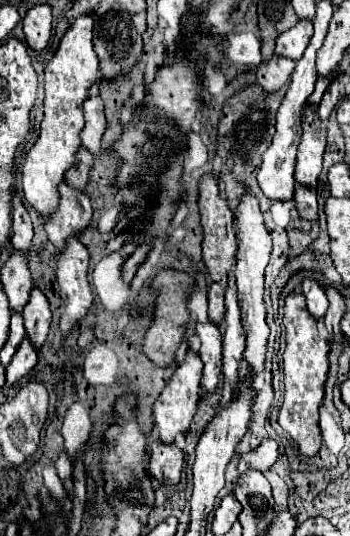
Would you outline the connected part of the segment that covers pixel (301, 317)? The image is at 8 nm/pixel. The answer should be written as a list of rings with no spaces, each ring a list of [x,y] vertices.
[[[311,278],[303,280],[303,294],[297,294],[297,292],[289,294],[283,306],[283,324],[287,330],[287,346],[283,352],[285,400],[279,410],[277,422],[297,442],[299,452],[305,458],[313,458],[321,448],[319,406],[323,400],[323,384],[327,380],[327,370],[329,370],[329,348],[327,348],[327,342],[319,336],[315,320],[323,320],[327,314],[327,308],[329,308],[329,300],[325,296],[325,290]]]

